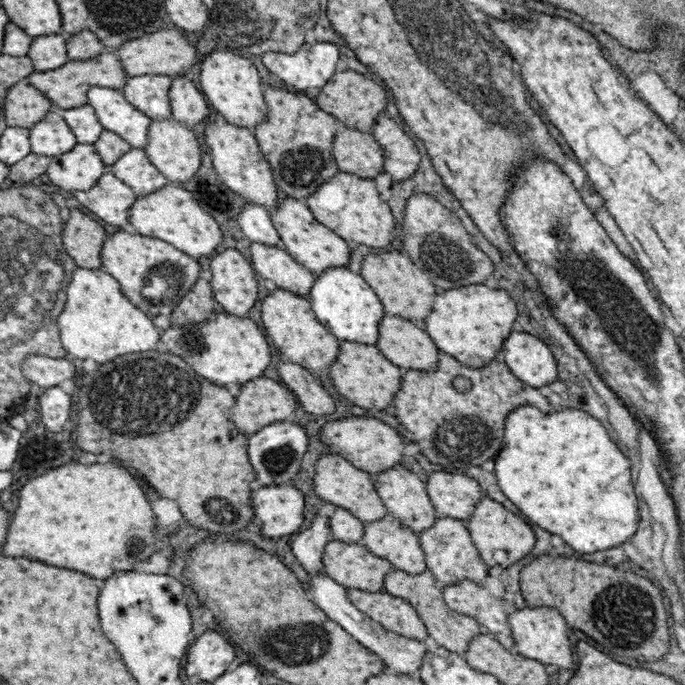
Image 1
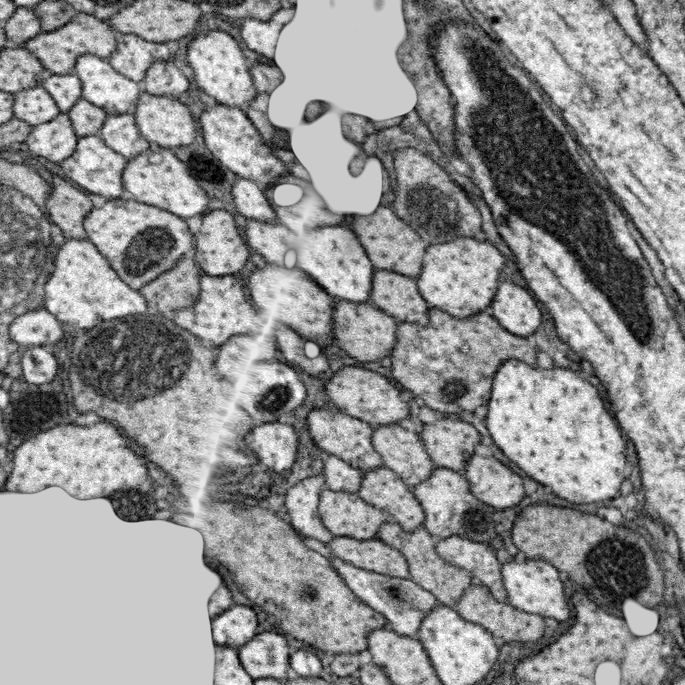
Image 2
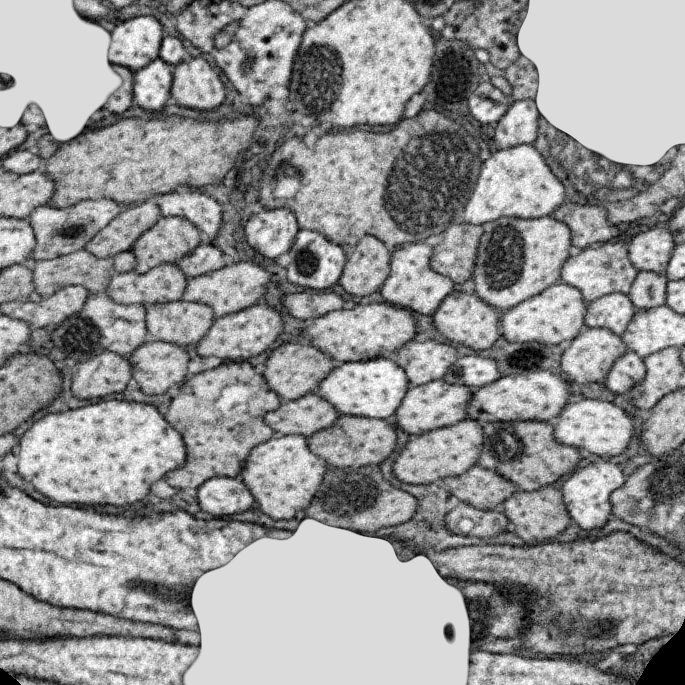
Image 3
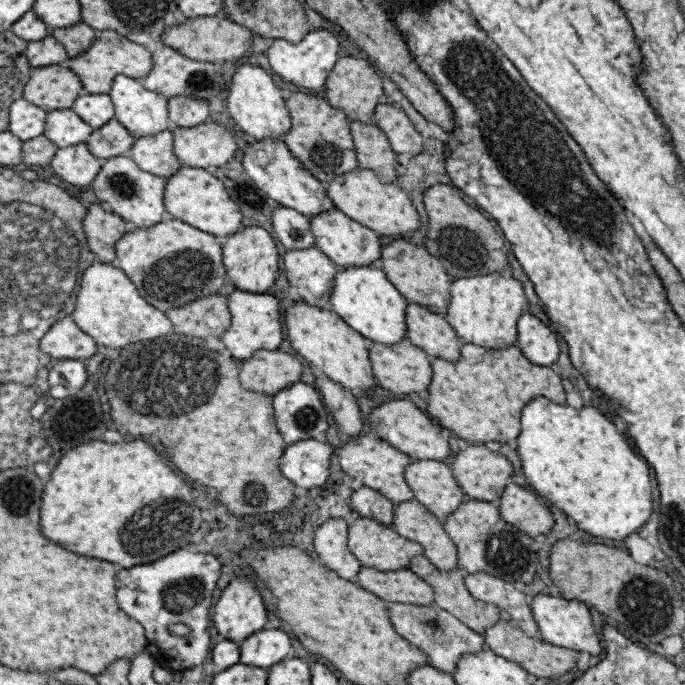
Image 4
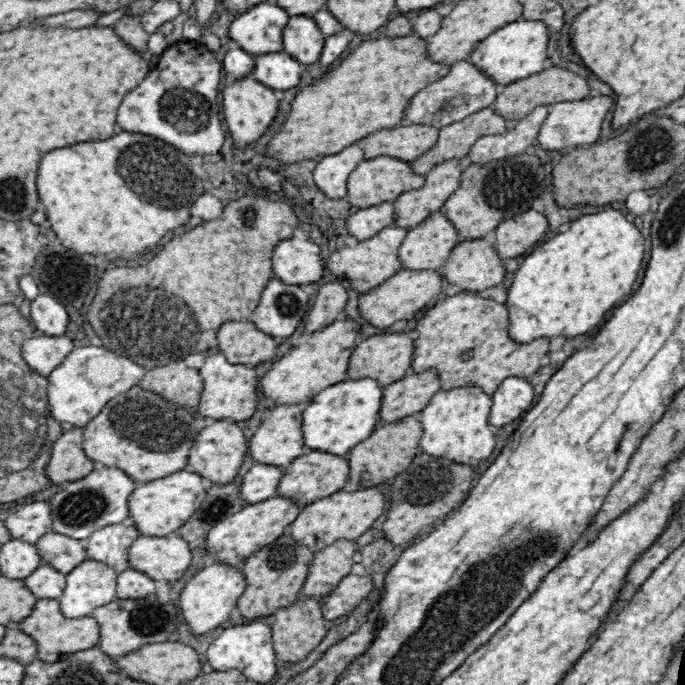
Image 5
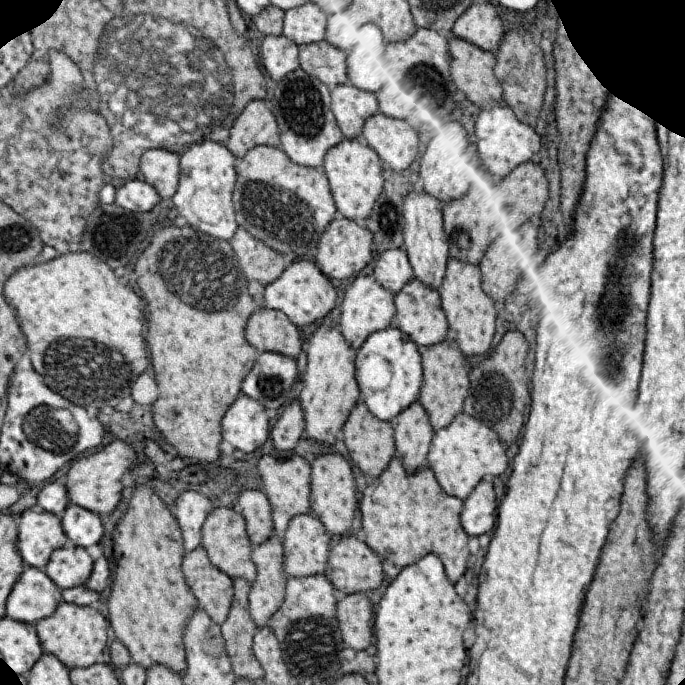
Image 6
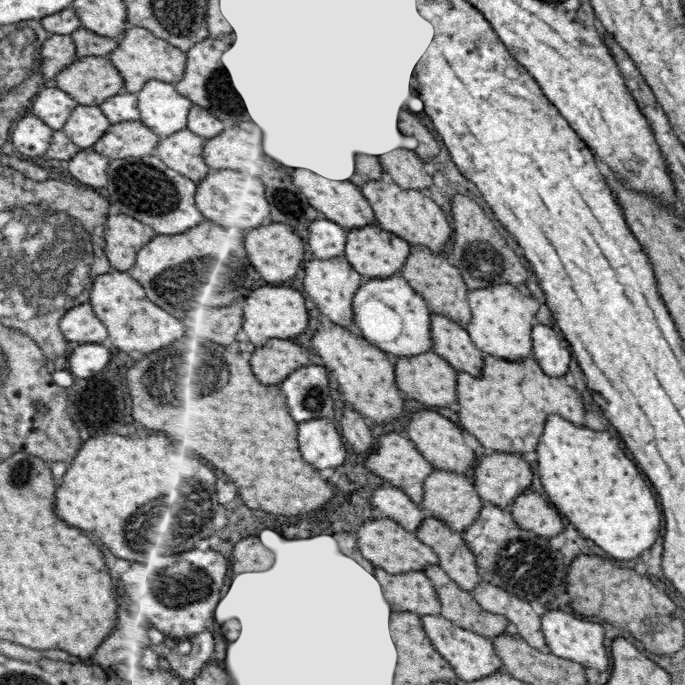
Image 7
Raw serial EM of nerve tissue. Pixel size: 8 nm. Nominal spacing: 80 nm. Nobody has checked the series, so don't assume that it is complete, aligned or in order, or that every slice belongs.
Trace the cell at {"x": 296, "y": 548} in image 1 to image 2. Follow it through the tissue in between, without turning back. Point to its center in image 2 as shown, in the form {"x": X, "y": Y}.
{"x": 301, "y": 502}

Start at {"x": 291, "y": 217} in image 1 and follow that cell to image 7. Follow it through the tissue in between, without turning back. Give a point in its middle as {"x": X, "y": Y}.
{"x": 370, "y": 251}

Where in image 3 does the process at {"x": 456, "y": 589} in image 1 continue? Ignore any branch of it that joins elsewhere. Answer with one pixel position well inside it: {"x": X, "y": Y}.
{"x": 50, "y": 311}

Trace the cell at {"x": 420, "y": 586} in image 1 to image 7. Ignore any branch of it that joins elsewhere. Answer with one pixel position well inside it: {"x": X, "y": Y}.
{"x": 459, "y": 607}

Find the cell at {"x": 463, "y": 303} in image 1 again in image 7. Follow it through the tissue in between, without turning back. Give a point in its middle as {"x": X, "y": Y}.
{"x": 500, "y": 325}

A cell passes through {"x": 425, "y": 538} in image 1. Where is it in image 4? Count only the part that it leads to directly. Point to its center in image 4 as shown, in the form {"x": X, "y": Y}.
{"x": 483, "y": 543}

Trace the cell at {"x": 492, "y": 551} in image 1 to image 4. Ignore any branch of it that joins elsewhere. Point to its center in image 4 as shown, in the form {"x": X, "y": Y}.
{"x": 519, "y": 509}

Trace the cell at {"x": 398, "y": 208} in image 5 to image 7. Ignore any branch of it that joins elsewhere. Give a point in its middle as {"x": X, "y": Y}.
{"x": 455, "y": 558}

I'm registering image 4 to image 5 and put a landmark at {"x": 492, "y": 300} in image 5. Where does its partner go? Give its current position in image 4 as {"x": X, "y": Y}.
{"x": 509, "y": 442}

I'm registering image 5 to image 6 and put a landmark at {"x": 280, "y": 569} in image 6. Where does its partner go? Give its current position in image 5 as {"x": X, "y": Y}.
{"x": 436, "y": 205}

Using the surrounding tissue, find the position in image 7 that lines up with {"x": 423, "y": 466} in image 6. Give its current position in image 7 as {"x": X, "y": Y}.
{"x": 477, "y": 355}

